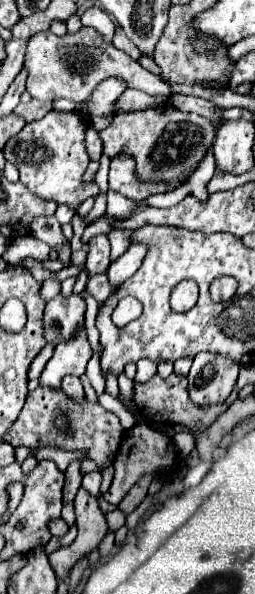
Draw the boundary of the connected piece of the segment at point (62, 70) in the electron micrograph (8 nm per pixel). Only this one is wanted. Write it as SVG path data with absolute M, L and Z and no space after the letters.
M81 28L81 32L67 34L63 38L51 32L41 32L33 36L33 40L29 40L27 44L25 68L29 70L27 92L41 102L67 98L81 106L91 98L95 86L109 76L121 76L129 84L129 88L143 90L151 96L175 96L169 90L169 84L165 84L159 76L147 72L139 62L131 60L113 44L107 44L93 28Z

